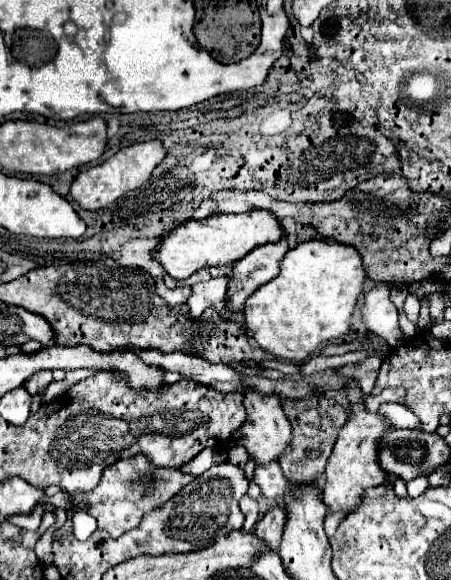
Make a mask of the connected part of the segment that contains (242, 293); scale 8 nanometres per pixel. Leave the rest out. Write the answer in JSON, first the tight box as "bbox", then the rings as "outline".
{"bbox":[226,235,288,313],"outline":[[[286,235],[278,243],[256,247],[244,259],[234,263],[230,275],[230,293],[226,293],[226,307],[238,313],[244,301],[264,283],[272,281],[280,273],[280,259],[288,251]]]}

